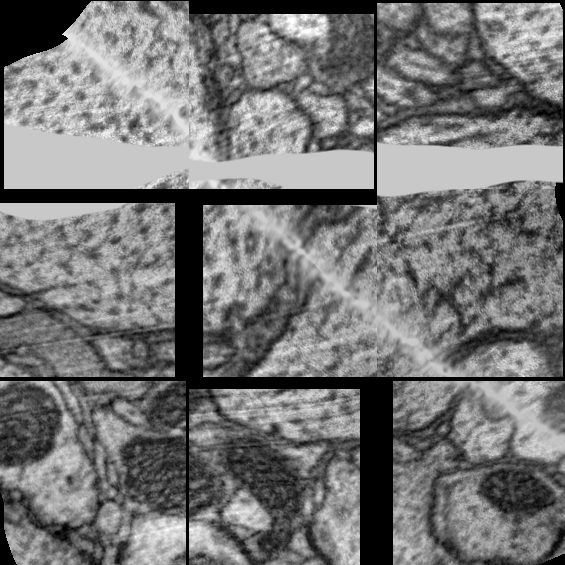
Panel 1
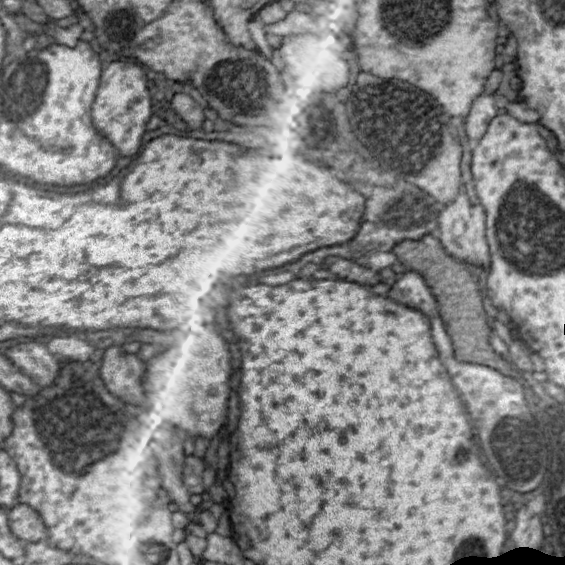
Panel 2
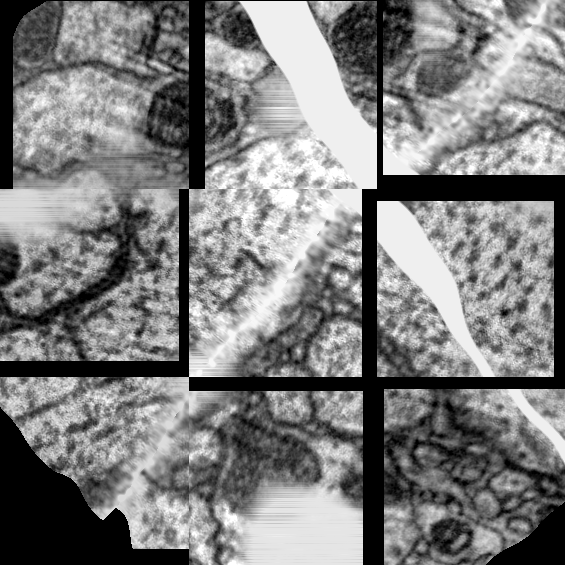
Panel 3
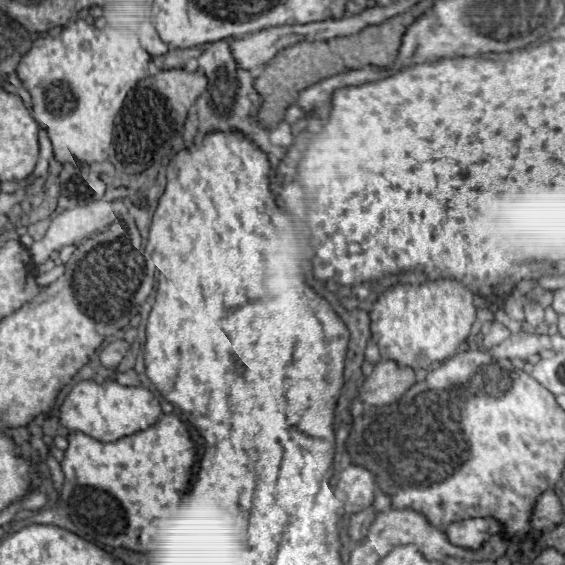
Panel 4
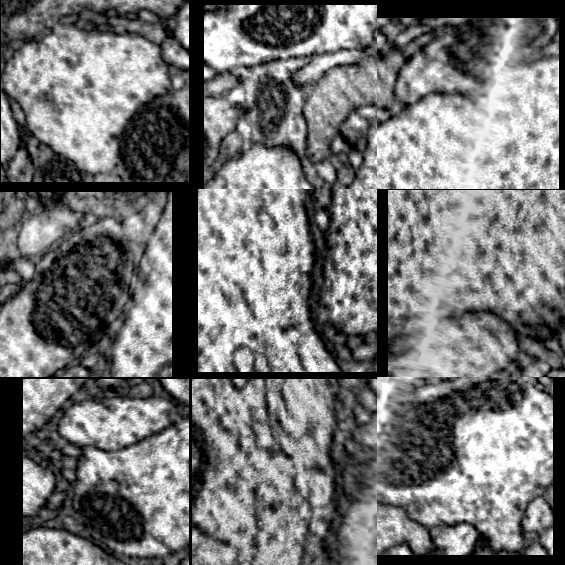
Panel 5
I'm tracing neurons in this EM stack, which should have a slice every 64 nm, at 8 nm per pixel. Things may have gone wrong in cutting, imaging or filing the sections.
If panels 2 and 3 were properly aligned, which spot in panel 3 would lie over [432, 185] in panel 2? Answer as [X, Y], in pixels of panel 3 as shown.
[439, 44]

